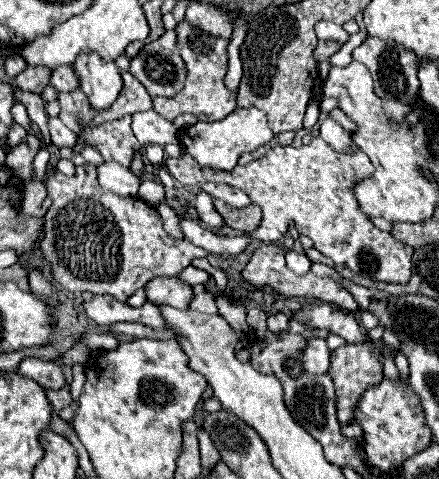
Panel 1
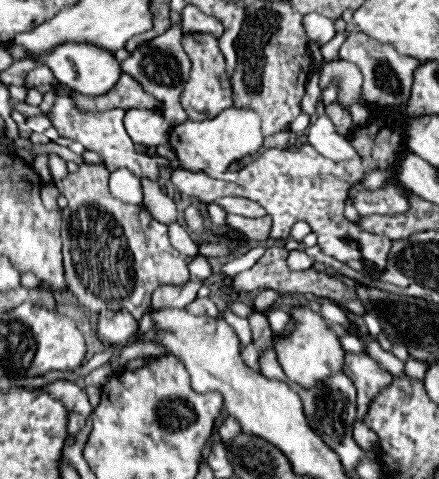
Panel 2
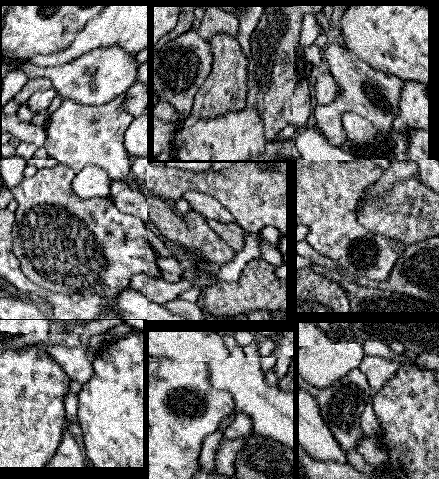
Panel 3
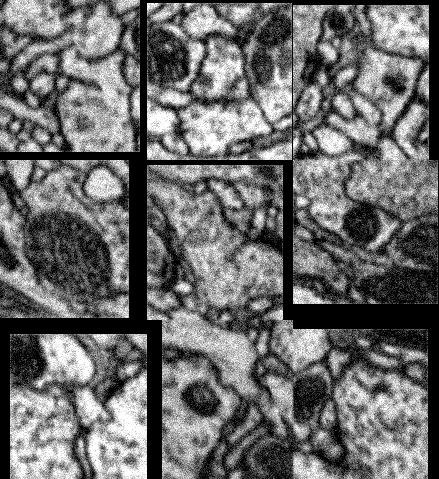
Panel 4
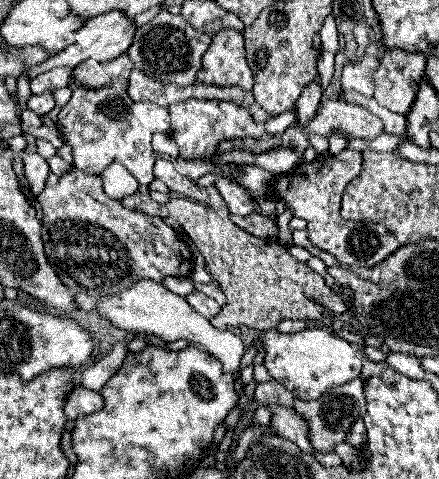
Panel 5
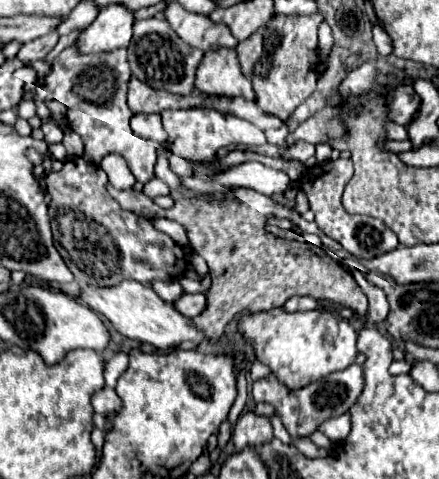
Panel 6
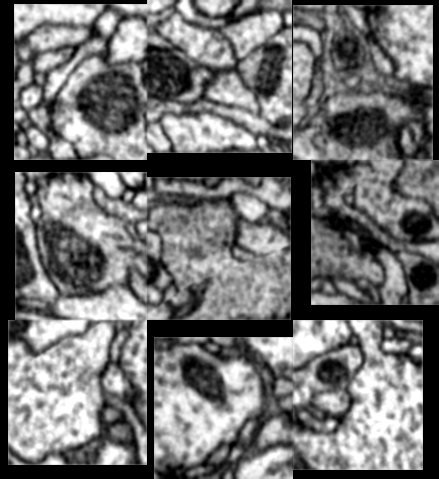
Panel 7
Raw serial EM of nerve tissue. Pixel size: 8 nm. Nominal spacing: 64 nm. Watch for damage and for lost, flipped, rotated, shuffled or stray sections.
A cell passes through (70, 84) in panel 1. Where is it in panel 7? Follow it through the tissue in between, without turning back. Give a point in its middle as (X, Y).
(32, 96)

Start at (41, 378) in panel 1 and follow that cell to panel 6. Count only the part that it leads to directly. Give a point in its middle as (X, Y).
(107, 401)

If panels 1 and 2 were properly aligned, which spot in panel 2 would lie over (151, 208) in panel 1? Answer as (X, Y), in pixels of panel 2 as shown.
(156, 219)

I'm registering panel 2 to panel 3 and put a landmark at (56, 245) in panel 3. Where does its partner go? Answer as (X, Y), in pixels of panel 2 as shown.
(97, 252)

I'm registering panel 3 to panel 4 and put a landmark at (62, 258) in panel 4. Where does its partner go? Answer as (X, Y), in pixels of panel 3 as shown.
(51, 250)

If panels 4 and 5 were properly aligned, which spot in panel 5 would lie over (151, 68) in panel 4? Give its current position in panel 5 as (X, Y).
(149, 65)

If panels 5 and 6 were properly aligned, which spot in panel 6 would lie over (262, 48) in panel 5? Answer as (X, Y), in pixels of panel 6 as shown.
(255, 60)

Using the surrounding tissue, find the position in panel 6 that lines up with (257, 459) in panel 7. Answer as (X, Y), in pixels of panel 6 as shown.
(238, 454)

